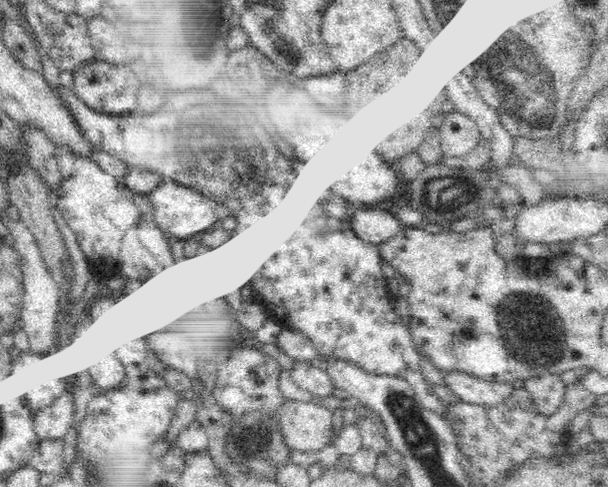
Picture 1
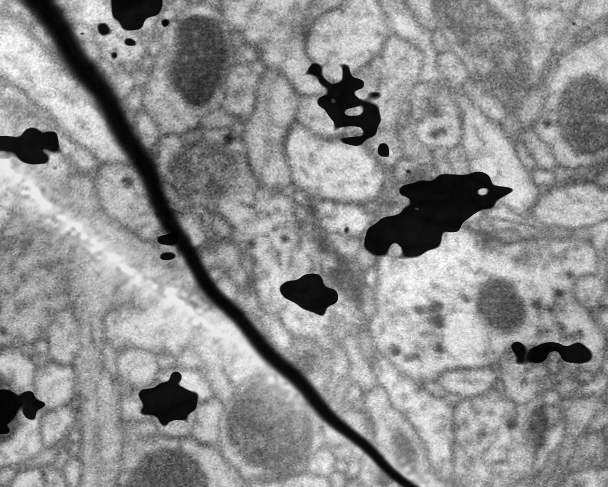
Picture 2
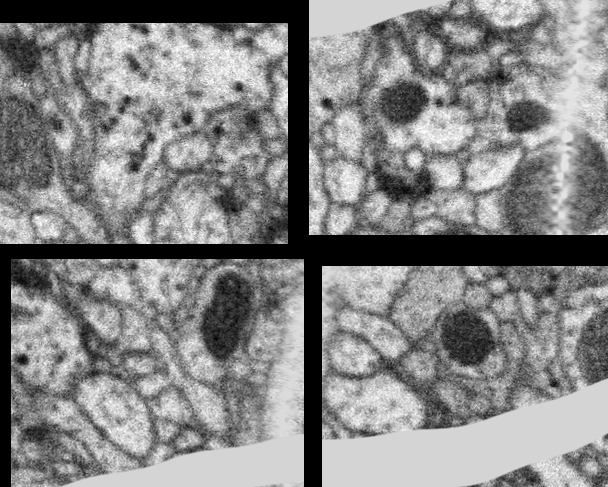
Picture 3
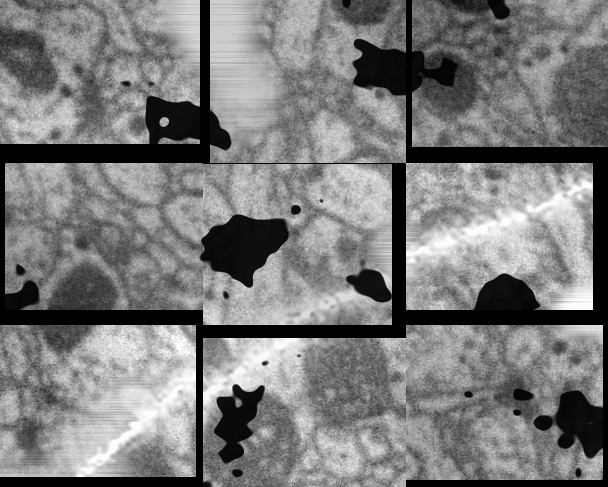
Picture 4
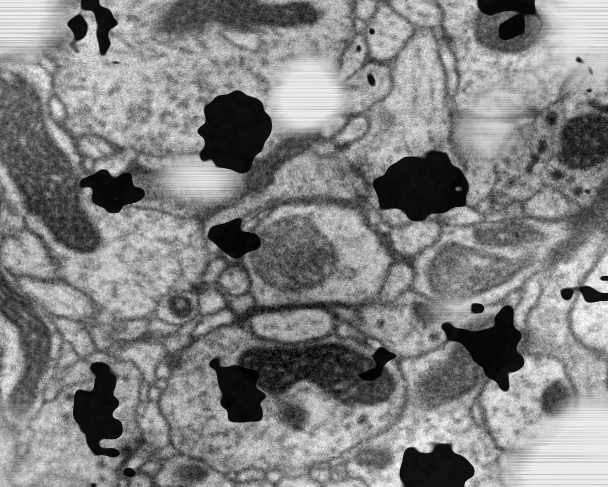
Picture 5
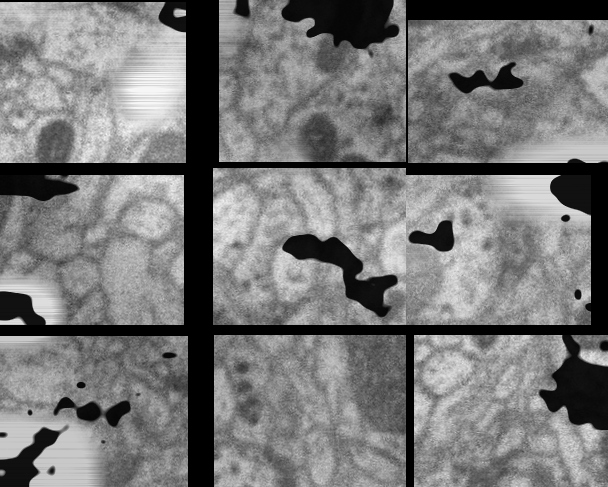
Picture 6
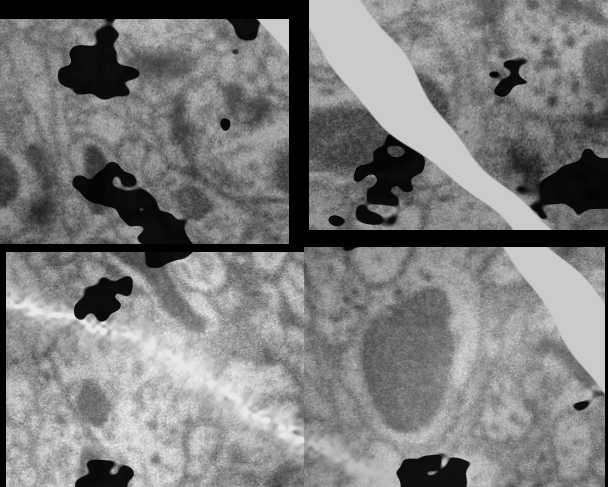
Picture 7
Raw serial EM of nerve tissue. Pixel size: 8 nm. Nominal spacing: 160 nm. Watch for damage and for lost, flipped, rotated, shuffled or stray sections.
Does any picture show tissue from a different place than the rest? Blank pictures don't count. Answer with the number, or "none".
5

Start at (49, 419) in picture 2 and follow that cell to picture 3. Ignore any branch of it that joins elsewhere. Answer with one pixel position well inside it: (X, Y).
(341, 221)

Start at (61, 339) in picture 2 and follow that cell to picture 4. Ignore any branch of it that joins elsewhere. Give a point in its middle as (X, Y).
(15, 348)

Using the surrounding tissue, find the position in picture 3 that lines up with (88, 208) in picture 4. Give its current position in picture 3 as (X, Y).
(93, 461)

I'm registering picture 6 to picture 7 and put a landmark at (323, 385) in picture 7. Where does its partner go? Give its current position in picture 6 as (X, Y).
(41, 226)

